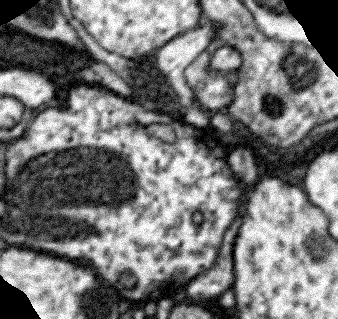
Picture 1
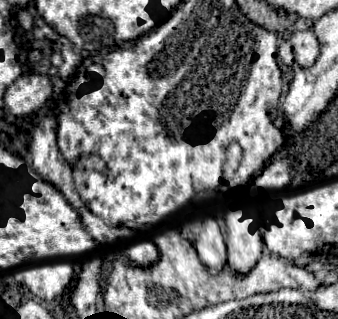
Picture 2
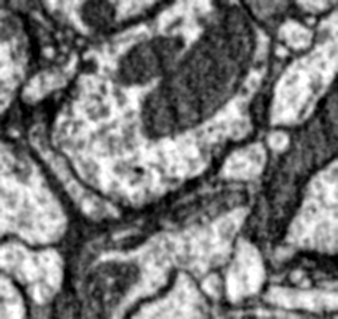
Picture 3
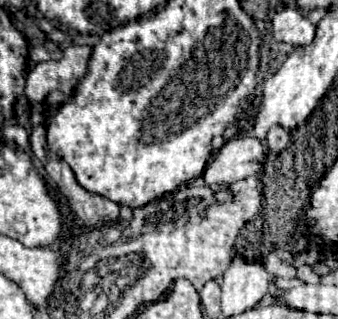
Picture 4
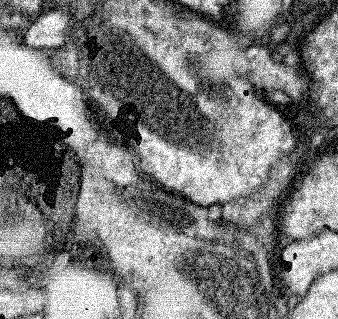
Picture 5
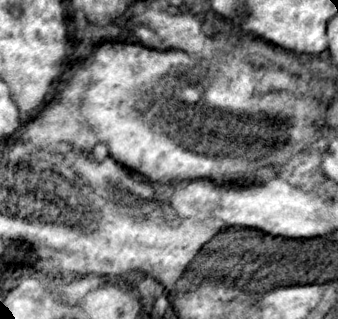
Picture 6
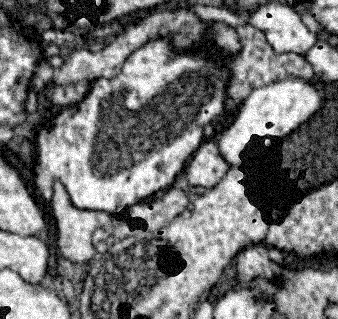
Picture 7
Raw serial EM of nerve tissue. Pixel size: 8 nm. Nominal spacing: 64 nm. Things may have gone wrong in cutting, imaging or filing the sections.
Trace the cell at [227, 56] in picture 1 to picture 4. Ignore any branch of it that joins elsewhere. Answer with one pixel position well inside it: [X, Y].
[211, 294]

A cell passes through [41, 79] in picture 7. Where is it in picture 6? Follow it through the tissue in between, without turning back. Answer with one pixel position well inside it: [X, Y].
[156, 3]

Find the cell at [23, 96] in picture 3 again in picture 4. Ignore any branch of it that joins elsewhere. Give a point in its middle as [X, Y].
[51, 76]

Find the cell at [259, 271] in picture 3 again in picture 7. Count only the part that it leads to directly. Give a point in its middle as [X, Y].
[236, 313]

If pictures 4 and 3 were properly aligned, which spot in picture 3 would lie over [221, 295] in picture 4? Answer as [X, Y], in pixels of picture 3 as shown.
[221, 291]

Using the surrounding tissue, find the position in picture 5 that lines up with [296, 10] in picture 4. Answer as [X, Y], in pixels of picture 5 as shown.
[41, 15]

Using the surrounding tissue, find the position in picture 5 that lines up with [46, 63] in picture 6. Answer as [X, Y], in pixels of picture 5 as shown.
[323, 187]

